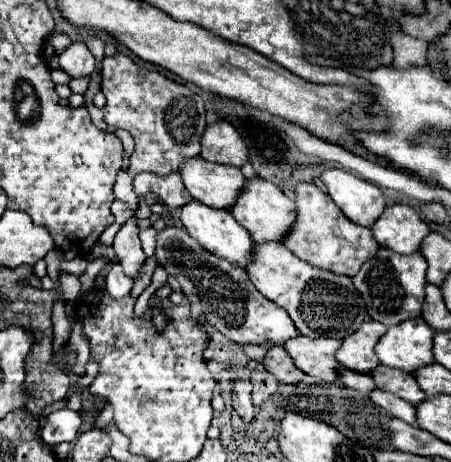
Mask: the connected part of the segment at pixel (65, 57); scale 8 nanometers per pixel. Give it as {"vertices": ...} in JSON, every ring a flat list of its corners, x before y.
{"vertices":[[73,43,57,59,59,59,61,69,67,75,71,75,73,79,75,77,87,77,95,69,95,59,93,59,93,55,85,43]]}

